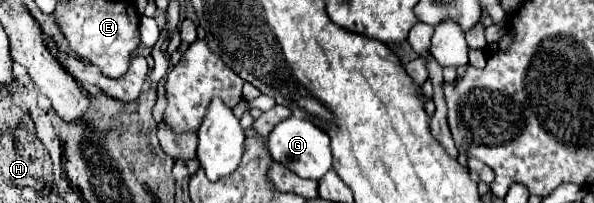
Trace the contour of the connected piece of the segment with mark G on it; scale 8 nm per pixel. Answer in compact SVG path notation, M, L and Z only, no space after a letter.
M289 116L275 126L275 130L267 138L267 148L275 162L283 164L285 168L289 168L291 172L303 178L319 180L331 170L331 164L333 164L329 136L317 126L313 126L309 120L299 120L295 116Z

